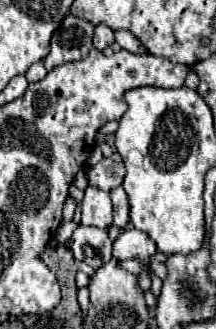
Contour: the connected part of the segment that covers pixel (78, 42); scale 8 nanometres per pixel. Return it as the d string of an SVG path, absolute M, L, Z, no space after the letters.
M68 16L62 26L54 32L50 42L50 54L44 60L46 70L60 66L62 62L82 60L92 48L94 26L88 20Z

